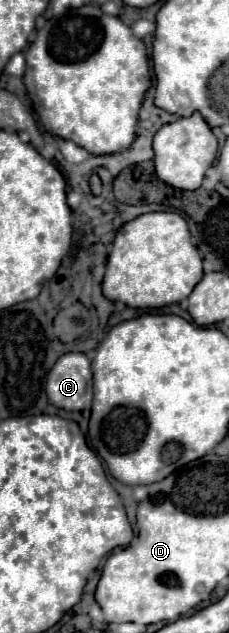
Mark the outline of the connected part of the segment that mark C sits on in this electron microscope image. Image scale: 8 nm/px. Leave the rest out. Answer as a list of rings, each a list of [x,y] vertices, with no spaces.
[[[82,352],[60,356],[48,374],[46,394],[56,408],[88,410],[92,404],[92,370],[87,356]]]

